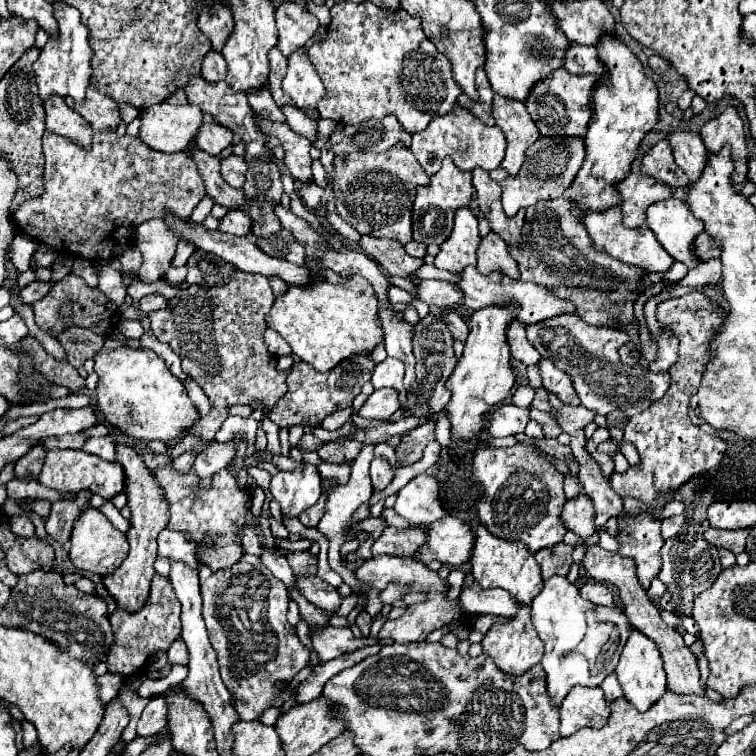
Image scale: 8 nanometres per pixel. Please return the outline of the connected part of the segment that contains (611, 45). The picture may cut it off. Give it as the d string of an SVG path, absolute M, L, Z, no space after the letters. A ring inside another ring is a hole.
M614 36L600 38L600 42L596 44L596 50L598 50L600 60L608 68L608 82L600 82L596 86L596 90L594 90L594 96L592 96L592 112L594 112L594 116L588 122L588 134L586 134L586 140L584 140L586 158L584 158L582 168L578 170L574 182L570 184L570 188L564 194L566 200L572 200L572 202L578 204L582 216L586 212L590 212L590 210L608 210L610 206L620 206L622 204L620 194L616 194L616 184L622 182L622 178L626 178L634 158L638 156L638 146L640 146L642 138L650 130L654 130L654 124L658 122L658 90L656 90L656 84L644 74L642 64L632 54L632 50L626 48Z

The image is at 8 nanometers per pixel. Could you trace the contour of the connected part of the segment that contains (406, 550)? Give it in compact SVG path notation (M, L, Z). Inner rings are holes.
M388 526L382 536L376 540L376 558L382 554L388 556L416 556L420 546L426 540L426 532L420 528L398 530Z

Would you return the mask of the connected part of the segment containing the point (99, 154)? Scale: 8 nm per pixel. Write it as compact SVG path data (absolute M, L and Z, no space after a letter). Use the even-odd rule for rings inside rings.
M116 132L94 134L92 150L84 152L80 146L72 144L66 138L58 138L56 134L44 134L44 194L32 198L22 204L22 208L14 214L14 222L18 228L36 238L36 242L50 246L58 252L74 254L90 262L98 262L100 266L100 284L98 290L106 294L114 304L124 304L124 284L120 272L110 266L110 260L118 258L124 250L128 250L134 242L136 228L150 218L164 218L168 212L176 218L188 220L198 202L206 196L206 188L202 186L202 176L198 174L196 162L186 152L162 154L152 152L140 138L118 138Z

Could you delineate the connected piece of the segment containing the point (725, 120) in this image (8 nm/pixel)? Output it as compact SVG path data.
M726 108L724 114L706 123L700 131L700 136L712 154L718 154L718 148L730 146L732 160L734 160L734 174L730 176L734 184L746 182L748 172L748 150L746 150L746 134L744 134L744 122L738 116L736 108Z

